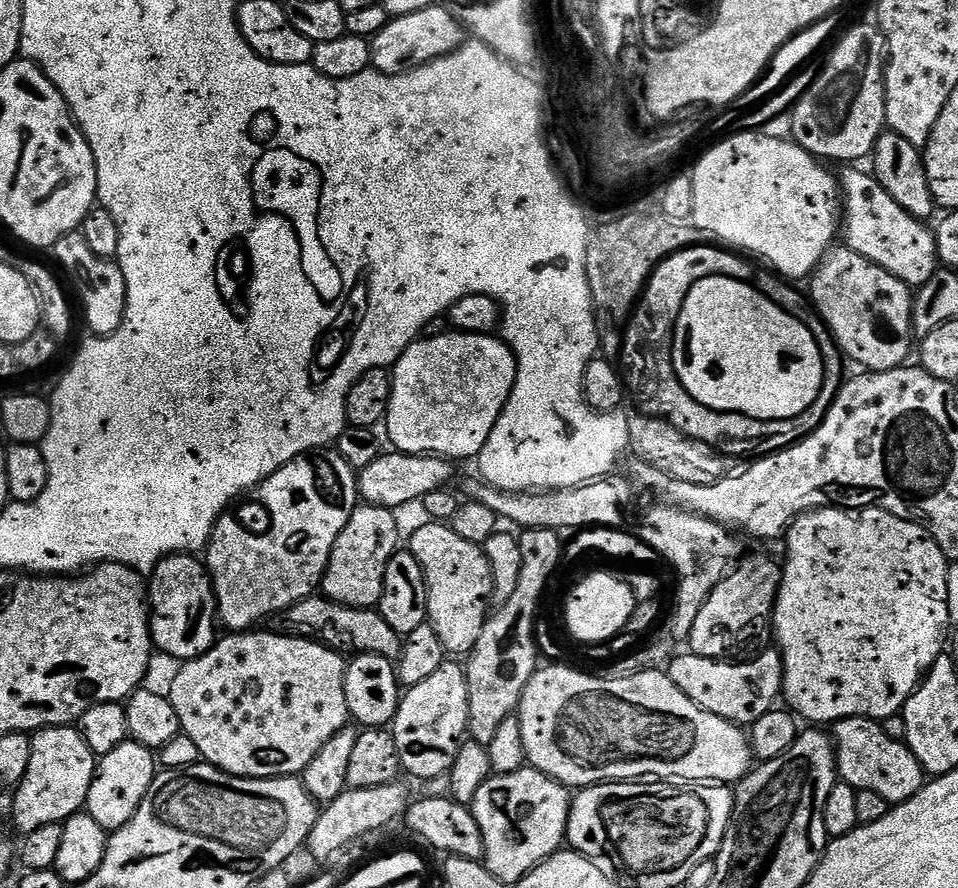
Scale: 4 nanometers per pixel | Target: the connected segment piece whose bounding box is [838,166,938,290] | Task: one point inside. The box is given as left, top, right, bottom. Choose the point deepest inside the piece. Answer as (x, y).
(874, 225)

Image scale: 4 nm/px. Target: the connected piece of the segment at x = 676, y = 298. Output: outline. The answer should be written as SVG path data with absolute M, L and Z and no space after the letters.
M705 242L684 248L673 256L666 257L650 274L644 283L632 315L626 321L622 333L624 341L620 347L618 367L624 379L624 391L637 404L639 411L646 416L656 416L673 427L674 432L690 428L690 412L698 412L702 407L678 378L672 357L672 339L676 333L676 323L682 314L686 294L694 290L702 278L725 276L745 282L755 281L758 272L752 269L753 261L715 243Z

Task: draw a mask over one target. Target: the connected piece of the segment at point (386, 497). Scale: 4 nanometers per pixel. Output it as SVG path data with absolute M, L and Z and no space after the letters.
M395 450L385 451L370 466L359 469L358 496L365 505L373 508L400 510L403 504L423 501L430 490L448 488L452 480L453 461L443 456L411 456Z

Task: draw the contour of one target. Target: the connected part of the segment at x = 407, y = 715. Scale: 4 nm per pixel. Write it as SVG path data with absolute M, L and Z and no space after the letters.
M445 662L400 697L400 705L393 718L390 731L398 746L400 767L405 773L420 780L435 776L447 777L454 766L454 758L468 731L468 683L466 668L460 662Z

